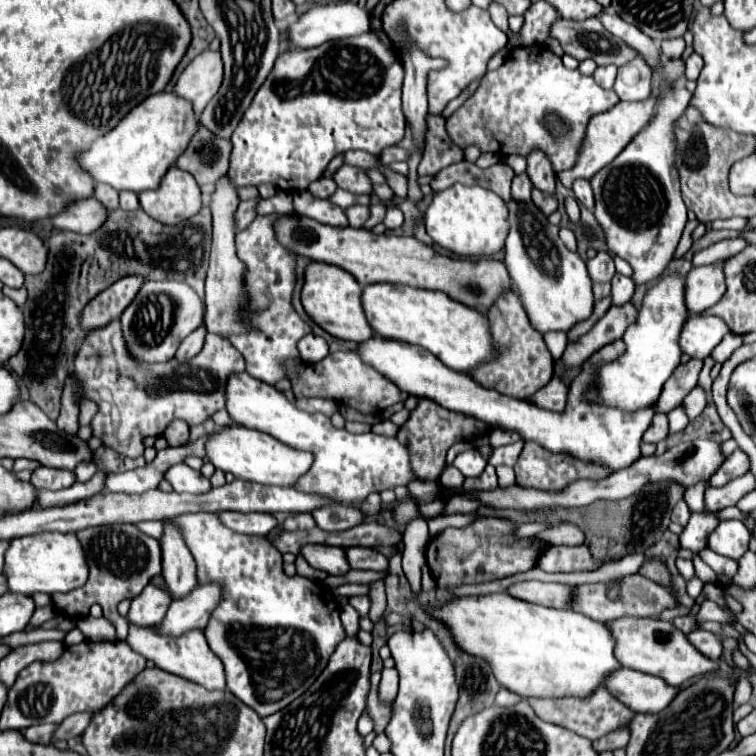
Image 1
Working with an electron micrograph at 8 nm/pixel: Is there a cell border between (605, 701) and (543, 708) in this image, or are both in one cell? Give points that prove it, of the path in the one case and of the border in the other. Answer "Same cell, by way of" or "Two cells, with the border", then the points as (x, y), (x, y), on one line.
Same cell, by way of (596, 704)

